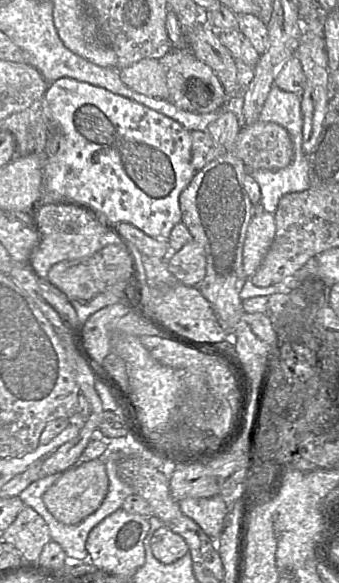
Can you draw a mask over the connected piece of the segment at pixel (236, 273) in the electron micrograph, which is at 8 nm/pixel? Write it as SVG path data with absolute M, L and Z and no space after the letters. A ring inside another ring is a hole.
M226 152L197 171L179 196L181 222L205 251L206 275L198 289L213 306L218 322L226 332L232 331L245 314L240 297L247 280L242 253L254 206L243 185L245 174L243 161Z

